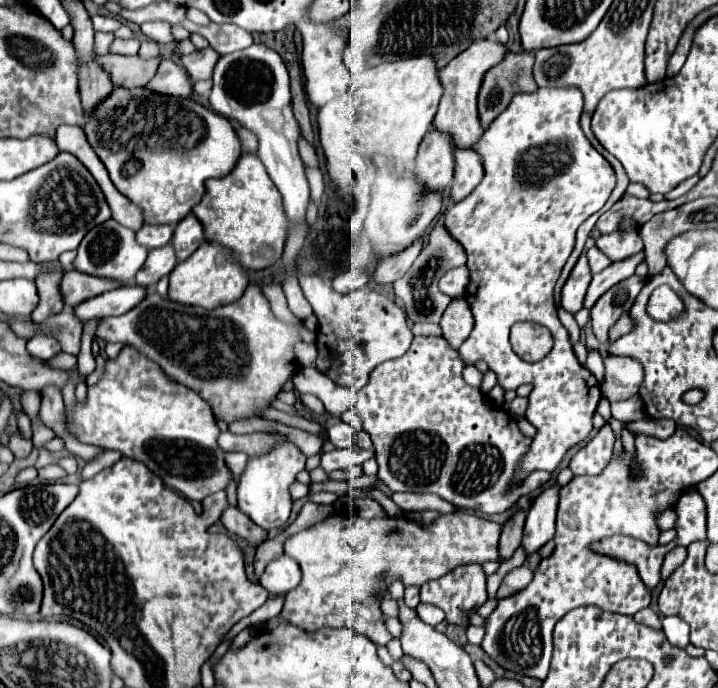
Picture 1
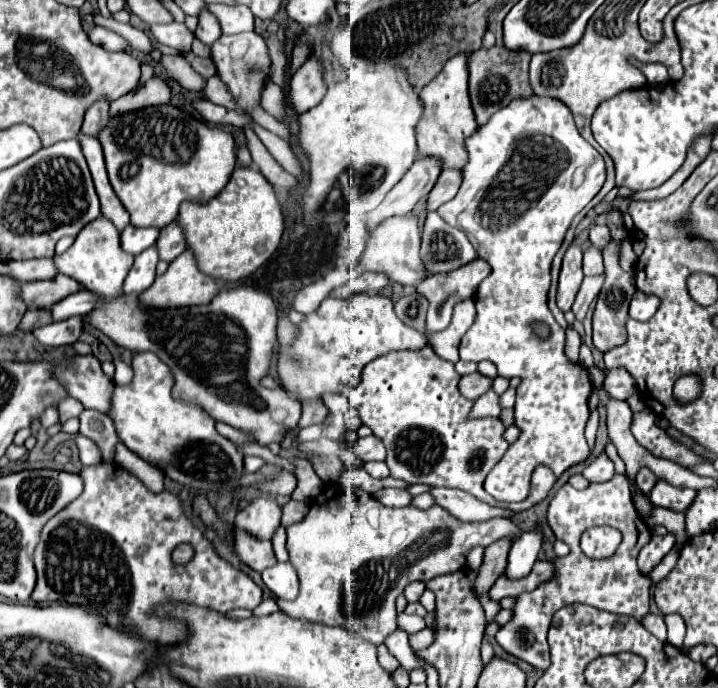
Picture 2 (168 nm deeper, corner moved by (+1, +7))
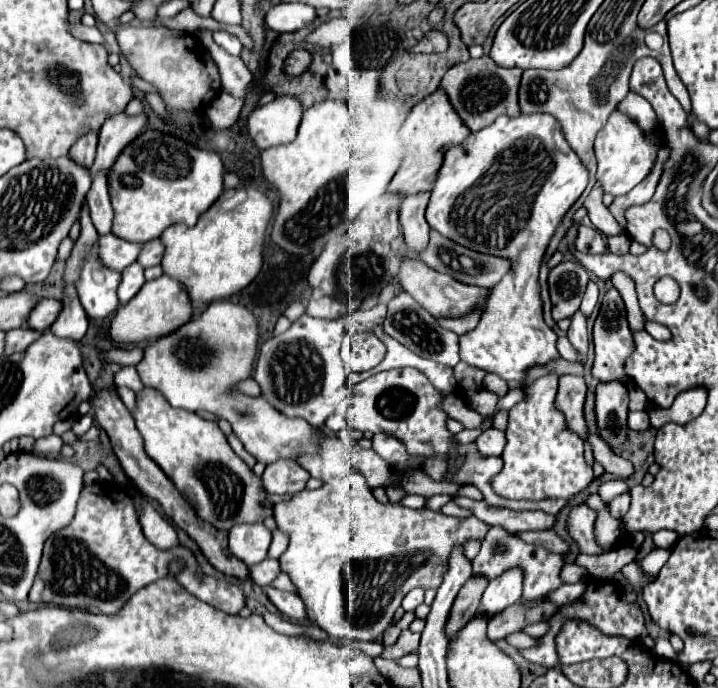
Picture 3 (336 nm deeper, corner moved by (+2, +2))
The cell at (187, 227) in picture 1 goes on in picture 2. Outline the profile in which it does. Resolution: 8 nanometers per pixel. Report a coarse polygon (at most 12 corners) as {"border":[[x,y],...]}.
{"border":[[178,222],[160,230],[156,250],[160,260],[172,262],[186,250]]}

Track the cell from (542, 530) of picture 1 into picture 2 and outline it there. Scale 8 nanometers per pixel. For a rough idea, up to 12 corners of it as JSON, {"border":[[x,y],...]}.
{"border":[[540,530],[524,532],[510,548],[504,576],[526,578],[538,560]]}

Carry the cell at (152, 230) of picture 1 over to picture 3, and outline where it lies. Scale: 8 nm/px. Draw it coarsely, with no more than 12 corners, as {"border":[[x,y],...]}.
{"border":[[99,237],[99,259],[121,271],[141,253],[141,243]]}

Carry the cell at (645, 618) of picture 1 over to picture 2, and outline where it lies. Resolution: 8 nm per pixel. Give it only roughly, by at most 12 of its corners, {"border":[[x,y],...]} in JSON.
{"border":[[648,614],[642,626],[658,640],[666,642],[666,624],[662,616]]}

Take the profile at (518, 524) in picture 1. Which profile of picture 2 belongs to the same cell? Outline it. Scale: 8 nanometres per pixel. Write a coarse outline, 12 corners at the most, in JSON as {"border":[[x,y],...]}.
{"border":[[510,540],[486,548],[472,590],[478,598],[504,574]]}

